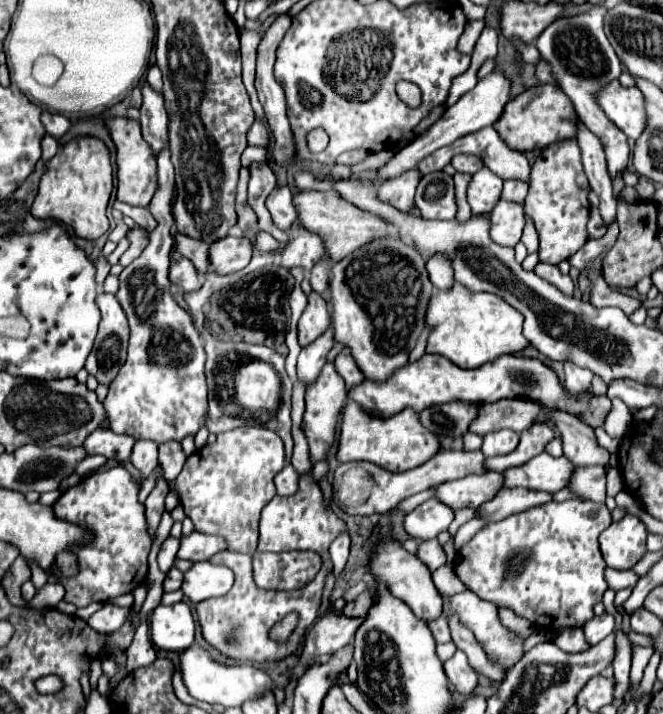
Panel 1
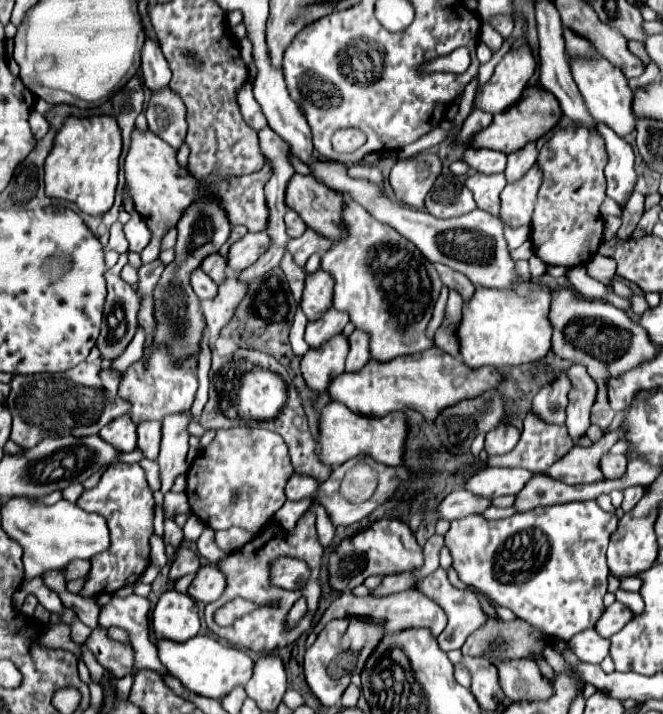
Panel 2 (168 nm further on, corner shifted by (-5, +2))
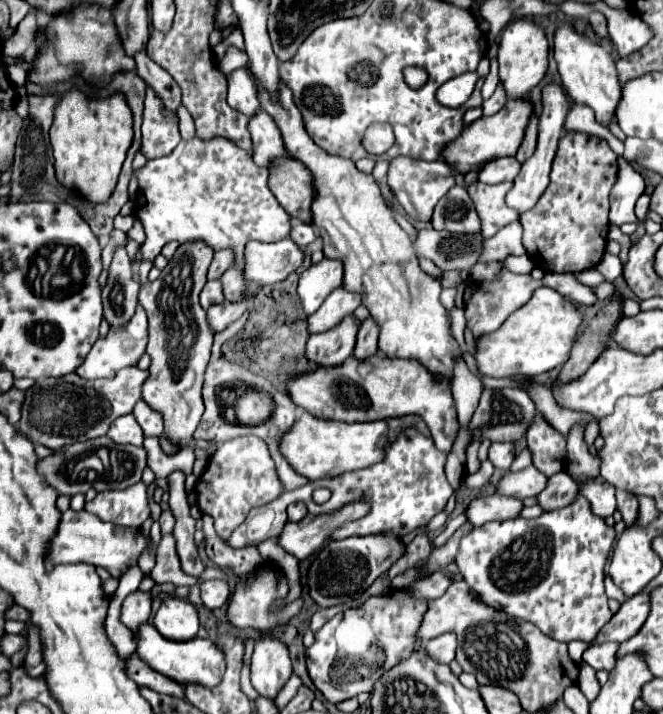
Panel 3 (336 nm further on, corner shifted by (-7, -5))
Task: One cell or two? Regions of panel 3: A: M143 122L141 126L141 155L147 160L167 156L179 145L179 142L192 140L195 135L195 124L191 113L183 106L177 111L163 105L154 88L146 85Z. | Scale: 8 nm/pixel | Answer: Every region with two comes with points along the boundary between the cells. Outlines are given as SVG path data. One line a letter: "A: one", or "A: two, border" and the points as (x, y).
A: two, border (176, 111), (178, 130), (182, 138)

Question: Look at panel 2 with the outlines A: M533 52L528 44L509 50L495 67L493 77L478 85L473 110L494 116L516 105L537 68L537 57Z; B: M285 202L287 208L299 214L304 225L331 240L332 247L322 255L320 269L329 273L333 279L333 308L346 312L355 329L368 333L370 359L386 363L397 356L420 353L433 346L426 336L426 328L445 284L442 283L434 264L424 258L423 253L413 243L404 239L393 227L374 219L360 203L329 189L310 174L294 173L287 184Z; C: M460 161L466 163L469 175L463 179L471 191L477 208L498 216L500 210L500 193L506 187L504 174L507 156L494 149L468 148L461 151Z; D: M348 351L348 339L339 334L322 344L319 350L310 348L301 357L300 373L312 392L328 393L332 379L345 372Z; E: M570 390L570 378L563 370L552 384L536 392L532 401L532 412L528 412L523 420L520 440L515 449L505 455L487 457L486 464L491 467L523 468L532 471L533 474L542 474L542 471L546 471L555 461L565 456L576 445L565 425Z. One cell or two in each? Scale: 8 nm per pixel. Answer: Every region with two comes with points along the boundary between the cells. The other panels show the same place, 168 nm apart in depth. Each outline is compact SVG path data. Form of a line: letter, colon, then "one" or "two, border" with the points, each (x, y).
A: one
B: two, border (345, 197), (341, 211), (344, 235), (342, 239), (332, 242)
C: two, border (471, 171), (485, 174), (503, 172)
D: one
E: two, border (533, 411), (535, 415), (538, 415), (544, 421), (564, 425)

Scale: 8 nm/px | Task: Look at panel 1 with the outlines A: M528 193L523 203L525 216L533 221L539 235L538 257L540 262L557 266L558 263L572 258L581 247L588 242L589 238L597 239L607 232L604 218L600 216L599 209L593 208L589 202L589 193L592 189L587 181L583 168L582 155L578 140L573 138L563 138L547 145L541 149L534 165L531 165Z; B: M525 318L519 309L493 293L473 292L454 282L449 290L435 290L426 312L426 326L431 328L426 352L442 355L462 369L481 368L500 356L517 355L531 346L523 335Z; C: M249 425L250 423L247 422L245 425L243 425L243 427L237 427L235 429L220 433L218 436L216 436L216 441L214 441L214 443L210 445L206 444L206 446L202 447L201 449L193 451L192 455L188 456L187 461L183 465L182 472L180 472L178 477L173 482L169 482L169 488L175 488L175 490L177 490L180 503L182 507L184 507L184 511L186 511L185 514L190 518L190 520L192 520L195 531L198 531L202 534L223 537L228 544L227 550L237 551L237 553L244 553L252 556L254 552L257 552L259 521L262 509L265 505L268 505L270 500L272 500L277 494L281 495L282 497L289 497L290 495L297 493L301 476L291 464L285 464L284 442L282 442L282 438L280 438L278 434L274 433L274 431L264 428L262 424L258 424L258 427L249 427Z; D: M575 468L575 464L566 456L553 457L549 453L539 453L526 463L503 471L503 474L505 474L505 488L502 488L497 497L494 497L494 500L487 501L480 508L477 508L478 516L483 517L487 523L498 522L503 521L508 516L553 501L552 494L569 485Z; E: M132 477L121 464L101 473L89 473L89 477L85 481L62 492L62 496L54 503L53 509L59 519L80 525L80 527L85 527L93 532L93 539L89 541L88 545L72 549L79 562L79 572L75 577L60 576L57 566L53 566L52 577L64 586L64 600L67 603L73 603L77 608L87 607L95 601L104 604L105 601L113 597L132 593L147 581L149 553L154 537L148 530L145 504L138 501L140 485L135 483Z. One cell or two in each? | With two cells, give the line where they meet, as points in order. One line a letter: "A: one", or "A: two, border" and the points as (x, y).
A: two, border (592, 207), (586, 224), (589, 237)
B: one
C: two, border (285, 464), (274, 478), (274, 486), (277, 493)
D: two, border (504, 488), (521, 486), (552, 493)
E: one

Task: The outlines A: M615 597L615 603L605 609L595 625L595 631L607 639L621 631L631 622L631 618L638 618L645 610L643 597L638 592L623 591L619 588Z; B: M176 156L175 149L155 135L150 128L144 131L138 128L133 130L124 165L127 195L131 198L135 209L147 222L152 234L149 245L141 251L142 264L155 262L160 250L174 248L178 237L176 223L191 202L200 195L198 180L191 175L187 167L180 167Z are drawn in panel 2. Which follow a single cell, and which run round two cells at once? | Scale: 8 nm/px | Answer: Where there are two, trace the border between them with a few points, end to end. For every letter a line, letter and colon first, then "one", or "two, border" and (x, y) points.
A: two, border (616, 599), (626, 607), (634, 617)
B: two, border (175, 226), (171, 226), (161, 236), (160, 249)

